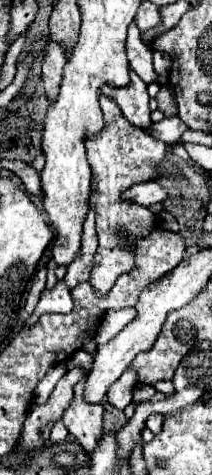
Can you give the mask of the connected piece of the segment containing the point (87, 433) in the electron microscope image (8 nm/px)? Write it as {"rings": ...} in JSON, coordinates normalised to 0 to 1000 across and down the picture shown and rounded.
{"rings":[[[377,802],[349,815],[349,840],[340,840],[330,857],[302,865],[292,886],[311,891],[321,907],[368,924],[368,933],[396,941],[396,949],[425,954],[453,941],[453,928],[472,924],[472,916],[491,907],[491,895],[481,895],[491,857],[425,853],[415,844],[396,844],[387,815],[396,815],[396,802]]]}

